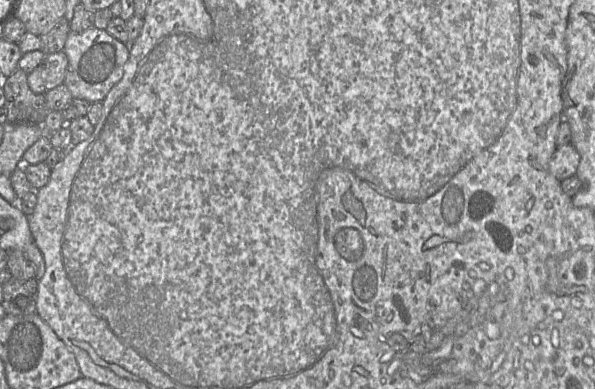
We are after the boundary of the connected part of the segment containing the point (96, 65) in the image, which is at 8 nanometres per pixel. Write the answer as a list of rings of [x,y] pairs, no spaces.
[[[91,27],[82,33],[70,32],[63,49],[68,58],[64,79],[73,98],[90,103],[102,102],[112,87],[123,76],[129,58],[129,44],[122,43],[106,30]]]

